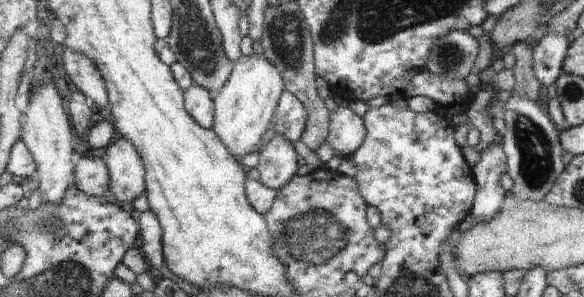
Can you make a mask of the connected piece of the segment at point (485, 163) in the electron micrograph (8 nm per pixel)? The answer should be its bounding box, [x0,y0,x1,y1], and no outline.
[472,142,507,223]

